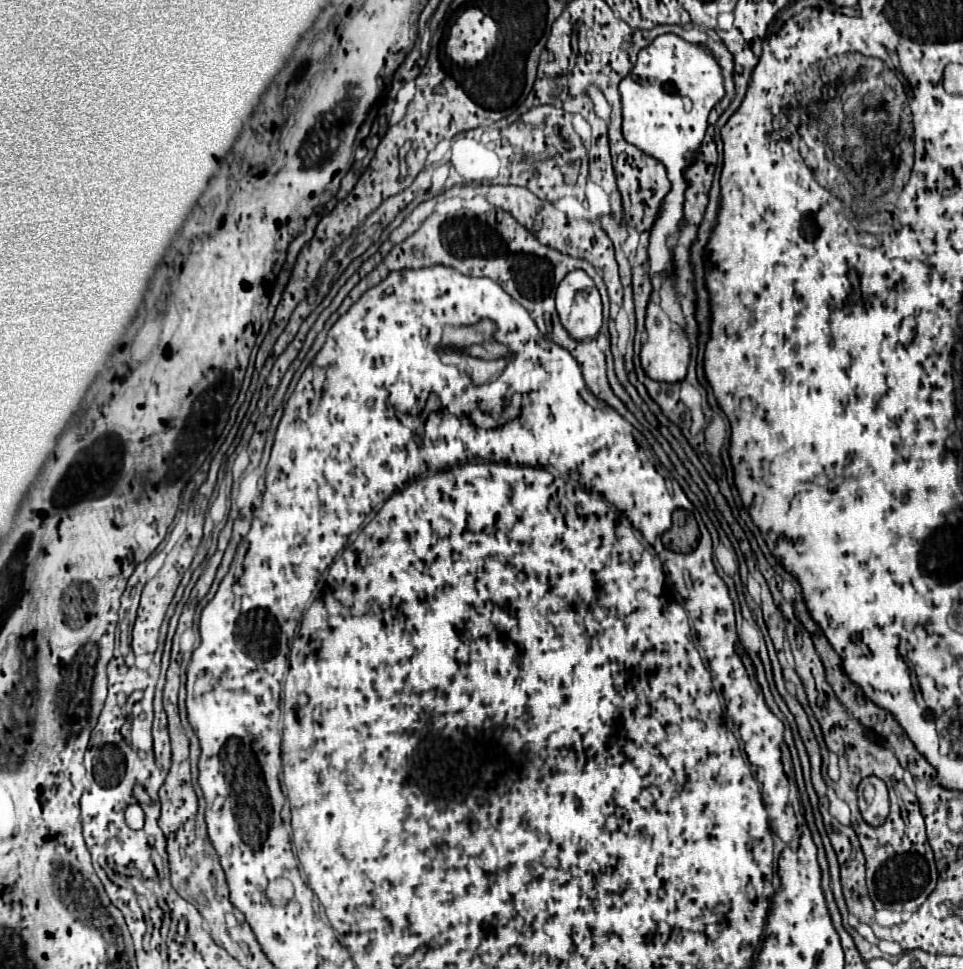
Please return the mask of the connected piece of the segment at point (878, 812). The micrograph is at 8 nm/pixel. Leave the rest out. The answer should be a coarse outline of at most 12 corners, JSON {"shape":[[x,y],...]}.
{"shape":[[879,777],[867,781],[875,787],[871,803],[859,799],[863,819],[881,825],[889,815],[887,785]]}

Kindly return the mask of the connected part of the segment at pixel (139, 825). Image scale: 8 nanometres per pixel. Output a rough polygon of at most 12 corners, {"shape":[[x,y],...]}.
{"shape":[[131,803],[125,821],[131,829],[143,829],[145,811]]}

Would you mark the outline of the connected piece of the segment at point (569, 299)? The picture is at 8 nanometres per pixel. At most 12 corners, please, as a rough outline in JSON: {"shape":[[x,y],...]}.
{"shape":[[585,271],[555,290],[557,313],[573,339],[601,329],[601,295]]}

